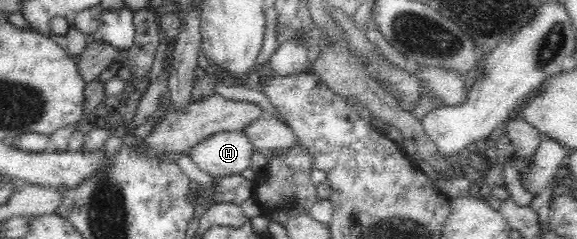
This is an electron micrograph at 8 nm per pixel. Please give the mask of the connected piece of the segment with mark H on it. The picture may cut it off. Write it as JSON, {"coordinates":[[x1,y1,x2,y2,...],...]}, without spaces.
{"coordinates":[[237,130,210,135,187,154,201,171,218,180,240,174,249,165,254,150,249,138]]}

